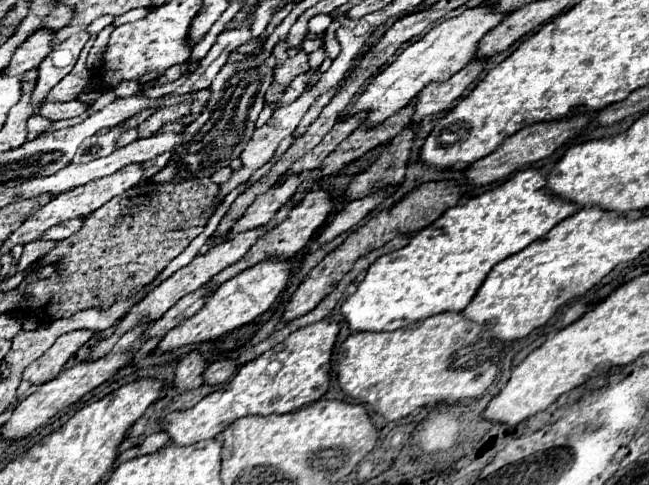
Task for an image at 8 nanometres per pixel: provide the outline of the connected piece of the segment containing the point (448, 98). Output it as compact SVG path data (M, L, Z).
M472 59L464 69L460 69L456 75L452 75L448 81L434 81L432 85L426 85L426 89L416 97L416 111L412 121L420 123L422 119L450 109L452 103L466 91L466 87L482 73L486 65L486 59Z

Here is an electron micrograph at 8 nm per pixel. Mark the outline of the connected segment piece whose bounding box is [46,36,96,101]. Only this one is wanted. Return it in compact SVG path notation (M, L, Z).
M96 36L90 37L82 53L80 53L80 59L76 61L74 69L48 93L46 99L50 99L50 101L72 101L80 95L80 91L88 85L88 79L90 79L90 73L86 69L86 60L95 39Z

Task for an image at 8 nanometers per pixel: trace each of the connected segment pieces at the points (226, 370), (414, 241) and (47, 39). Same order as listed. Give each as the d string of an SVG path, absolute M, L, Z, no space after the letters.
M222 359L222 361L214 361L206 373L204 373L204 383L216 385L216 383L224 383L228 381L234 373L238 371L238 363L232 359Z
M518 171L494 189L470 197L464 205L454 205L446 209L444 215L432 225L410 235L406 247L378 257L368 267L356 291L348 299L344 299L340 315L346 319L352 331L396 331L436 313L462 311L496 263L514 255L516 251L522 251L526 245L548 233L556 223L576 211L578 207L574 203L558 199L550 191L546 191L546 177L540 171Z
M38 29L32 33L14 53L10 65L4 69L8 75L24 75L28 69L38 67L40 61L54 49L52 37L56 31L52 29Z

